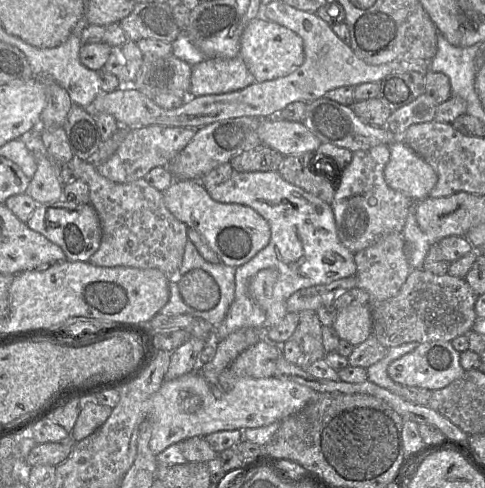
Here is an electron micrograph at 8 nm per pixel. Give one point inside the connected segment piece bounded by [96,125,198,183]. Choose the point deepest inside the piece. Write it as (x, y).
(143, 149)

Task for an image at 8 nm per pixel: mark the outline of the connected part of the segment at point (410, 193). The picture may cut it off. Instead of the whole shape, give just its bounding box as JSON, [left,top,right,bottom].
[384,140,438,201]

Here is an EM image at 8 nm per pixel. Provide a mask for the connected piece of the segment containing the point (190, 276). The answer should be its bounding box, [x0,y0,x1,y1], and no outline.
[177,269,220,311]

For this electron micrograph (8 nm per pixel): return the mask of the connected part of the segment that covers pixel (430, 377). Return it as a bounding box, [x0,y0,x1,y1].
[388,341,464,391]

